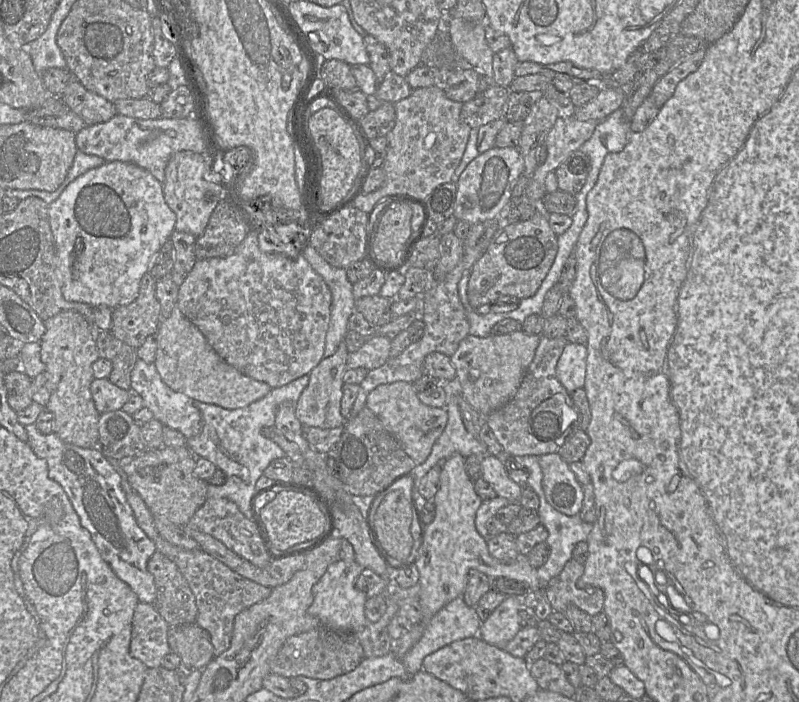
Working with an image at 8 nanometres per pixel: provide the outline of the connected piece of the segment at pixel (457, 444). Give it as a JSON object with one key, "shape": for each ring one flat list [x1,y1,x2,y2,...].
{"shape":[[458,381,443,382,446,393,446,410,448,420,445,429,434,443,431,453,422,464,412,471,415,479,414,487,418,489,420,479,440,460,447,460,452,454,458,453,464,458,470,455,490,455,486,444,474,438,465,428,459,406,456,401]]}

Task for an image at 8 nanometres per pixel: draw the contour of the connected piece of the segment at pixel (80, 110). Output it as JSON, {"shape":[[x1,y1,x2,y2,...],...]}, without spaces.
{"shape":[[79,81,69,84,61,99,87,125,107,122,118,114,113,102,87,90]]}

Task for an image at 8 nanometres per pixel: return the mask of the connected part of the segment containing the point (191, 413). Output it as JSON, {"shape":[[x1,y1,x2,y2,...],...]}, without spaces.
{"shape":[[138,358,131,372,130,391,141,396,144,407,152,411,154,419,185,436,187,446,195,457,211,461,226,474,224,484,208,484,207,497,227,498,253,520,251,500,257,491,257,480,271,461,286,456,274,441,262,434,262,428,274,426,278,407,284,402,296,404,308,383,309,375,304,375,284,386,272,388,266,396,246,407,226,409,172,390,162,381,154,363,147,364]]}

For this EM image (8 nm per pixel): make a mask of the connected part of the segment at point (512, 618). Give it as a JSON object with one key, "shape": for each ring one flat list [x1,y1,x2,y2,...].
{"shape":[[507,596,482,622,478,636,488,644,503,648,522,628,519,616,522,598]]}

